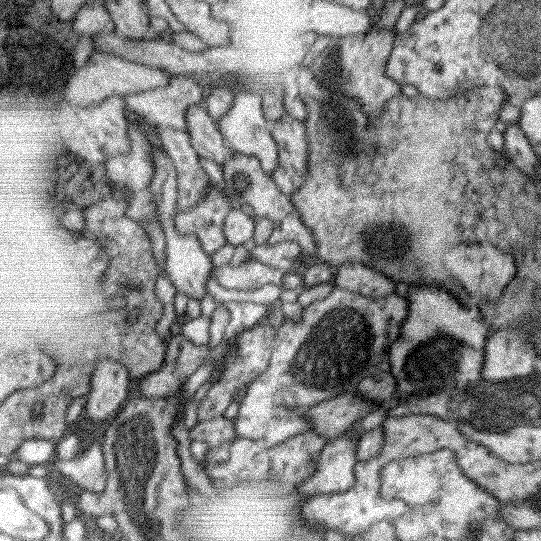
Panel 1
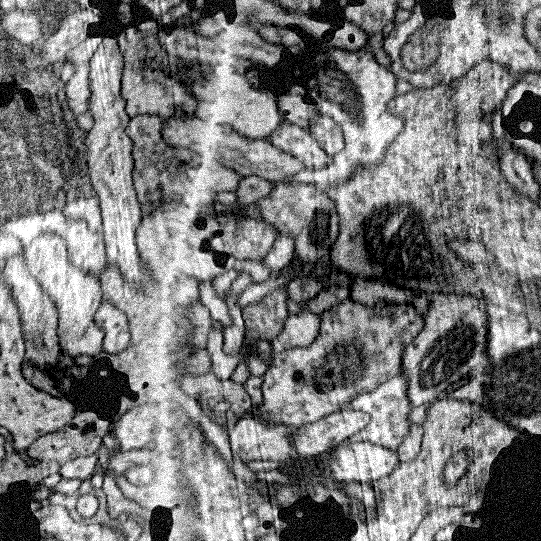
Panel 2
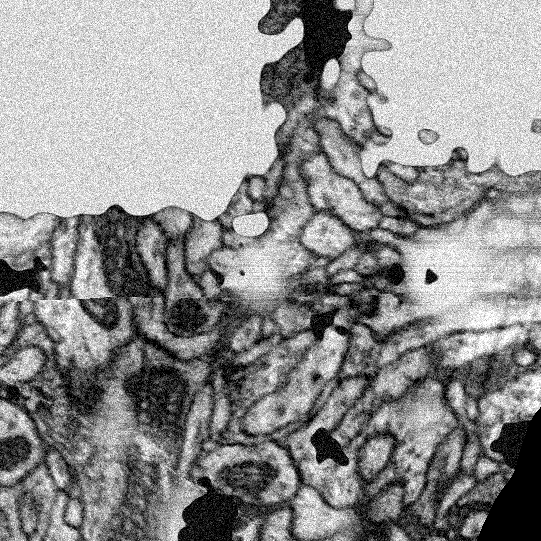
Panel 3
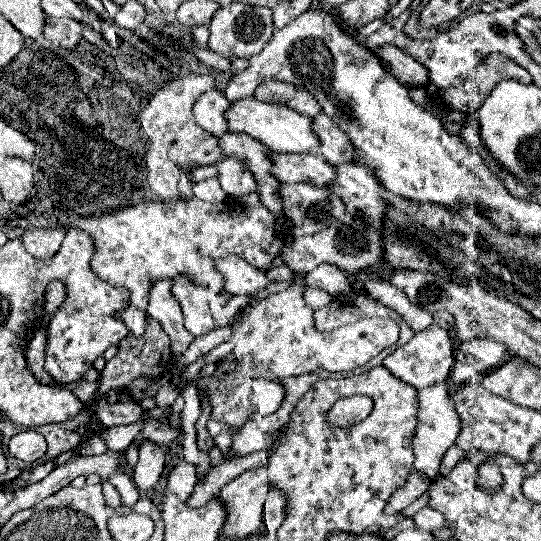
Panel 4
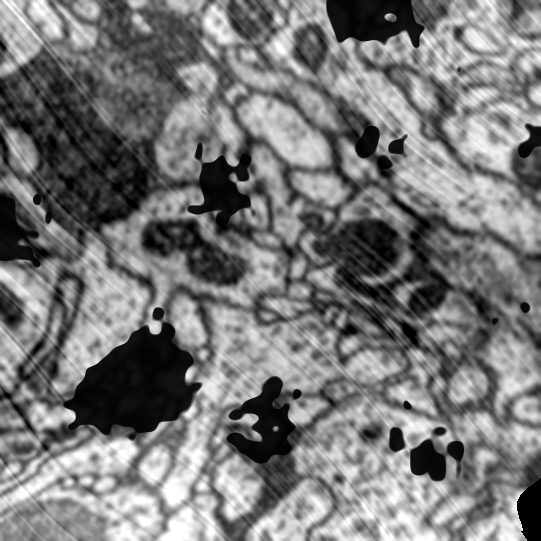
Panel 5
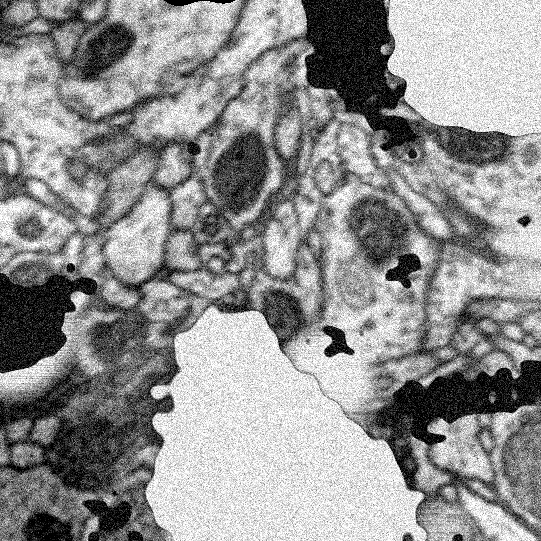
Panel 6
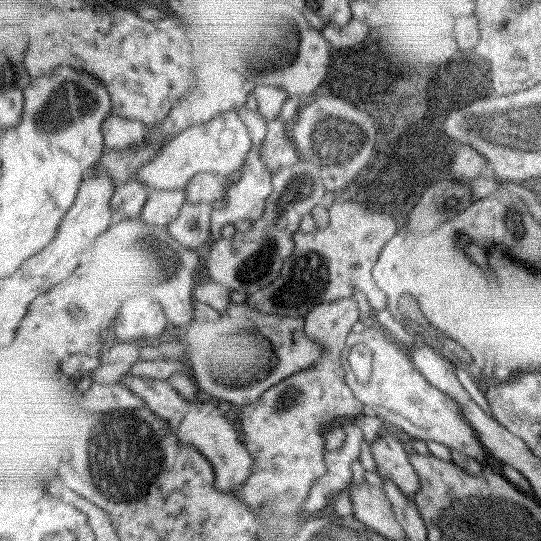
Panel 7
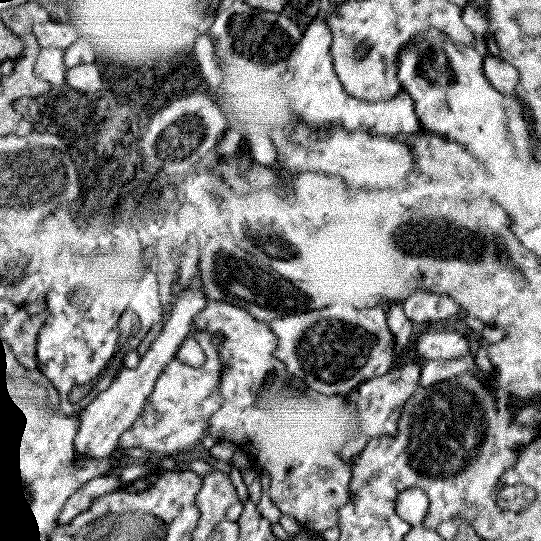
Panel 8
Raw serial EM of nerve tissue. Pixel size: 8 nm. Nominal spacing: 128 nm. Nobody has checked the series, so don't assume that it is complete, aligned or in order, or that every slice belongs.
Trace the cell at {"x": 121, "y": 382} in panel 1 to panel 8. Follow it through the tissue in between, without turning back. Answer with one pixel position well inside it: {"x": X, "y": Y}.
{"x": 218, "y": 494}

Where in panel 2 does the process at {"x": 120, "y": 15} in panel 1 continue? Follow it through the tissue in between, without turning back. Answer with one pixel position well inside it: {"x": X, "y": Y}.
{"x": 110, "y": 150}

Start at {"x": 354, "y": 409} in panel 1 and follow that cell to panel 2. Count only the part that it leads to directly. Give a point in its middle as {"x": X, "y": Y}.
{"x": 314, "y": 438}

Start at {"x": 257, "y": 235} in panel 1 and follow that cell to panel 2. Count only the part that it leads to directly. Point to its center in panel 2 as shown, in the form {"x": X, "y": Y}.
{"x": 253, "y": 189}

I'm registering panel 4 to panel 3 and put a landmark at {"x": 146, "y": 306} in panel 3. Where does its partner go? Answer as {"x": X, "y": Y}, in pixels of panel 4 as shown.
{"x": 331, "y": 177}

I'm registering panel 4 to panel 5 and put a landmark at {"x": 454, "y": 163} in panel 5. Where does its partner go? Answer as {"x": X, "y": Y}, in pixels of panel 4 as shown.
{"x": 455, "y": 163}

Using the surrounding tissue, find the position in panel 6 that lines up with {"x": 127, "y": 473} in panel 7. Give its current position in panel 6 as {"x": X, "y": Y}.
{"x": 490, "y": 141}

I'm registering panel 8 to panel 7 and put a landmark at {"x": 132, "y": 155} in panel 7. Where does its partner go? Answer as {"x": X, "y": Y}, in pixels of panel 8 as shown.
{"x": 388, "y": 136}

